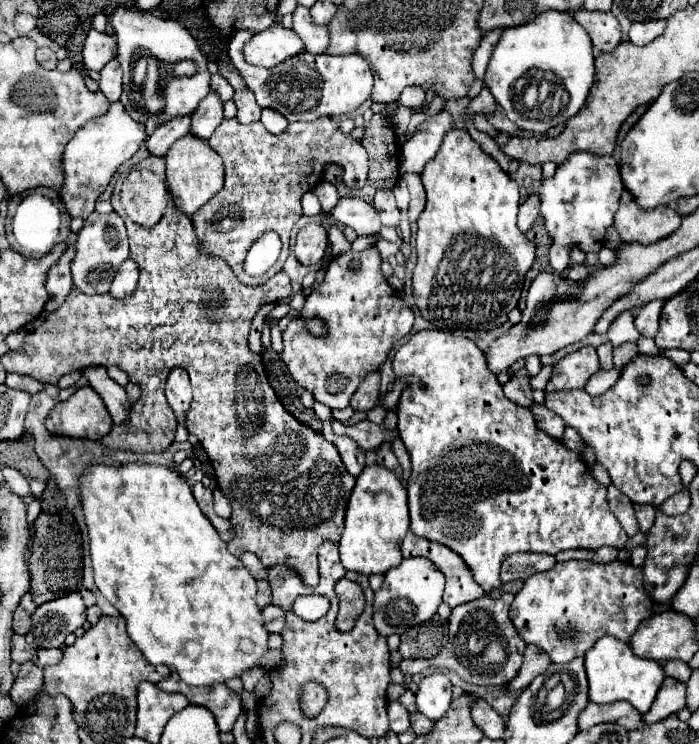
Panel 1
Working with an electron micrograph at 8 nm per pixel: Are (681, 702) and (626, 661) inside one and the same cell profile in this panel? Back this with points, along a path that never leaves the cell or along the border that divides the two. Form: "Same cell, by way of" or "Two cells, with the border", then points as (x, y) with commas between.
Two cells, with the border (644, 714), (651, 709), (657, 697), (657, 692), (659, 692), (663, 682), (668, 677)

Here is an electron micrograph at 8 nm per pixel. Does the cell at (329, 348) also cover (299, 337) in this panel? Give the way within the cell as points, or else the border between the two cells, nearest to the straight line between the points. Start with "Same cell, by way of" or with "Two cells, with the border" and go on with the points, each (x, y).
Same cell, by way of (314, 348)

